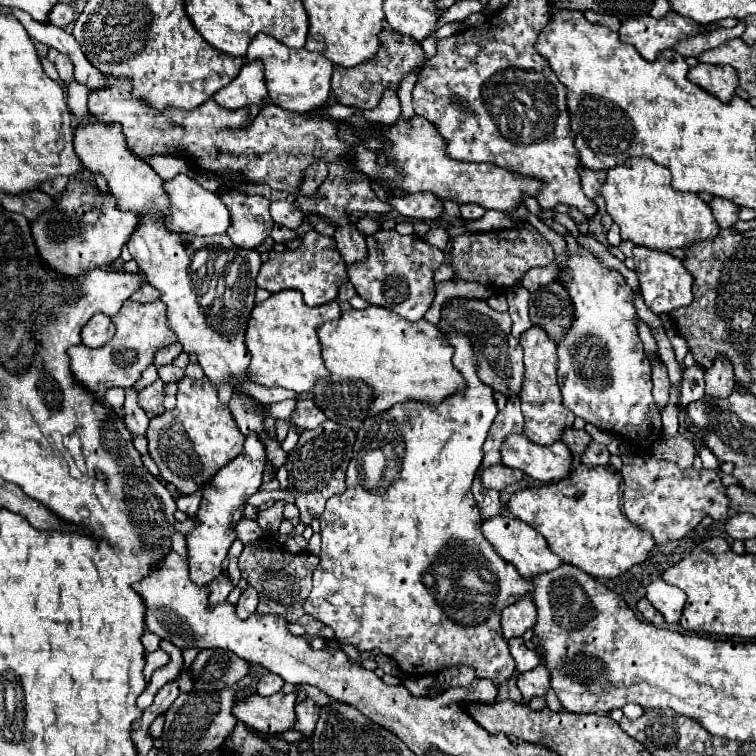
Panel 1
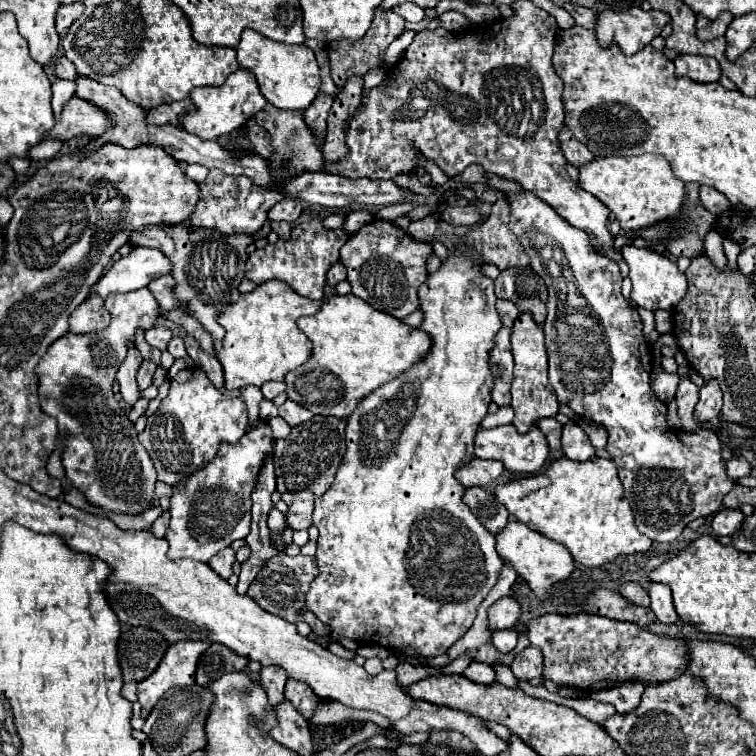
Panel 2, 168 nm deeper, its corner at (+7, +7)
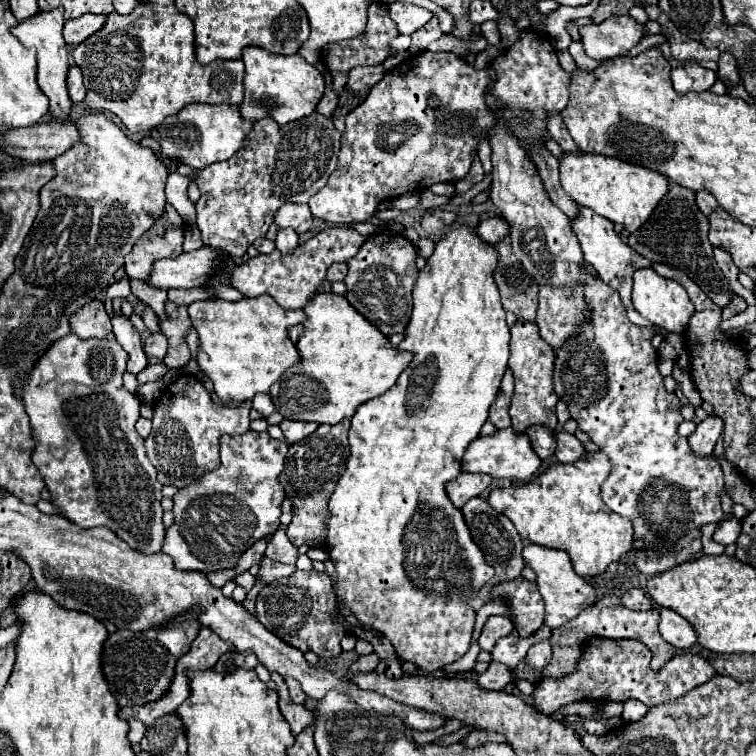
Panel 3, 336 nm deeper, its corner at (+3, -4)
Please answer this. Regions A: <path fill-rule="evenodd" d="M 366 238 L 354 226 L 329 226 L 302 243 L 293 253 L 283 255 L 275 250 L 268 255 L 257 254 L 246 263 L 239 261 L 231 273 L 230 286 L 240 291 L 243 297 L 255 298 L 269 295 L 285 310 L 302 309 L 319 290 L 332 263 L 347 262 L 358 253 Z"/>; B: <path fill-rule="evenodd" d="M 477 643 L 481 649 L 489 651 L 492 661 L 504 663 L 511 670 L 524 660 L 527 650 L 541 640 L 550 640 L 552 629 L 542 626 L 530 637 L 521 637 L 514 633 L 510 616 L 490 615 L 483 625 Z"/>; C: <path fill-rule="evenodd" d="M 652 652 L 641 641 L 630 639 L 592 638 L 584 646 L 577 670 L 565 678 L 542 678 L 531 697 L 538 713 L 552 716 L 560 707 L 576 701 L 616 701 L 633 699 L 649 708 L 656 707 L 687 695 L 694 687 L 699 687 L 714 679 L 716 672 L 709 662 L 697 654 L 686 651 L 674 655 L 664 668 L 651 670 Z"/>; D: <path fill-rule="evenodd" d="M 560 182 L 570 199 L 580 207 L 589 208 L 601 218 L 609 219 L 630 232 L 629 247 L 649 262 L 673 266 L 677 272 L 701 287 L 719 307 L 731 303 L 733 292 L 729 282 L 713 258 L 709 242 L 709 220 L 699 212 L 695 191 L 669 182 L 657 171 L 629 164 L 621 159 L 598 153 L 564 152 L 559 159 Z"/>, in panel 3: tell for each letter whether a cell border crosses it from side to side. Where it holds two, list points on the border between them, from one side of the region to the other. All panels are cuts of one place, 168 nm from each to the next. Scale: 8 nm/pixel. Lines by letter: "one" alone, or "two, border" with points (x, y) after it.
A: one
B: two, border (513, 633), (501, 637), (490, 651)
C: one
D: two, border (670, 182), (667, 191), (646, 221), (630, 232)

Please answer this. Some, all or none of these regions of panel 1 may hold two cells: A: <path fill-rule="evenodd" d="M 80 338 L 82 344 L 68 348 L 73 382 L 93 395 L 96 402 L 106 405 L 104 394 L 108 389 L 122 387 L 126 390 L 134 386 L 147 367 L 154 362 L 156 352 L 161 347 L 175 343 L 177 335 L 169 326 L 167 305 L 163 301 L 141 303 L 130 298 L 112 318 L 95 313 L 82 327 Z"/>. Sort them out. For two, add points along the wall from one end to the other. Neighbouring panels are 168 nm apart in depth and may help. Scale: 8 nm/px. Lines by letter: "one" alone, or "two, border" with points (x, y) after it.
A: two, border (111, 318), (115, 326), (111, 338), (95, 347), (82, 344)

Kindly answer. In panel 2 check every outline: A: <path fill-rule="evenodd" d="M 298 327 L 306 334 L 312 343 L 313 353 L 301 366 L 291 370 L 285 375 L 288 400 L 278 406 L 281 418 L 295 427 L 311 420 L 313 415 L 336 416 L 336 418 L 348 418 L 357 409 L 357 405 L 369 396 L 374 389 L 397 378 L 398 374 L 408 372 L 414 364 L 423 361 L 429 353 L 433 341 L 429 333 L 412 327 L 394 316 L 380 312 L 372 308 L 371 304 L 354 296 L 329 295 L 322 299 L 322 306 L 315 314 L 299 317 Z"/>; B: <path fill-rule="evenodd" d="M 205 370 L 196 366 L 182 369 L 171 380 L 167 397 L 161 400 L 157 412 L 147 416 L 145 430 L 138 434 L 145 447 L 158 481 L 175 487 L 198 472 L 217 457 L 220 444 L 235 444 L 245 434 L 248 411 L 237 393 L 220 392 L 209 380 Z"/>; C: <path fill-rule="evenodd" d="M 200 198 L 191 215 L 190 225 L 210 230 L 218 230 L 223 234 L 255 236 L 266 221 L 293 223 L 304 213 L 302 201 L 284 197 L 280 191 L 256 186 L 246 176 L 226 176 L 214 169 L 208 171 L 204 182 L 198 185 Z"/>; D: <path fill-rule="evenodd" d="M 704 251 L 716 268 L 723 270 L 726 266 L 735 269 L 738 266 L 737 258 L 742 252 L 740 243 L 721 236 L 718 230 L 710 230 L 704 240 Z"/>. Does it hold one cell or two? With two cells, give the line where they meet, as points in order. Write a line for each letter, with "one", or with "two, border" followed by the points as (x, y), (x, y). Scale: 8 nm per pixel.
A: two, border (288, 399), (290, 398), (294, 402), (306, 407), (313, 414)
B: one
C: two, border (284, 198), (279, 200), (267, 212), (268, 220)
D: two, border (724, 236), (721, 244), (728, 265)

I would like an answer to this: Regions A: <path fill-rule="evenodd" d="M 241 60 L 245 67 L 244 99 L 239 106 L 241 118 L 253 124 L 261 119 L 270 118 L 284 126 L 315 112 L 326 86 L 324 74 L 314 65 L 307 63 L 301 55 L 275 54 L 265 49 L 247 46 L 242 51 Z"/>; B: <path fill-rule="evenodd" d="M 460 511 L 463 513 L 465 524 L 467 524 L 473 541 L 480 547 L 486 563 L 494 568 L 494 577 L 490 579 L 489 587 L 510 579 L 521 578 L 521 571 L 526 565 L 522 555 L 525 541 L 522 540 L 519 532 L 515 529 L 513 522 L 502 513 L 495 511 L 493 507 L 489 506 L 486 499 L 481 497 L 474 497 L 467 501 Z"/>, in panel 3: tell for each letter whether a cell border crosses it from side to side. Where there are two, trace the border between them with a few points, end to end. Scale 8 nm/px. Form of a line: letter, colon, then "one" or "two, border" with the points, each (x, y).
A: one
B: one

